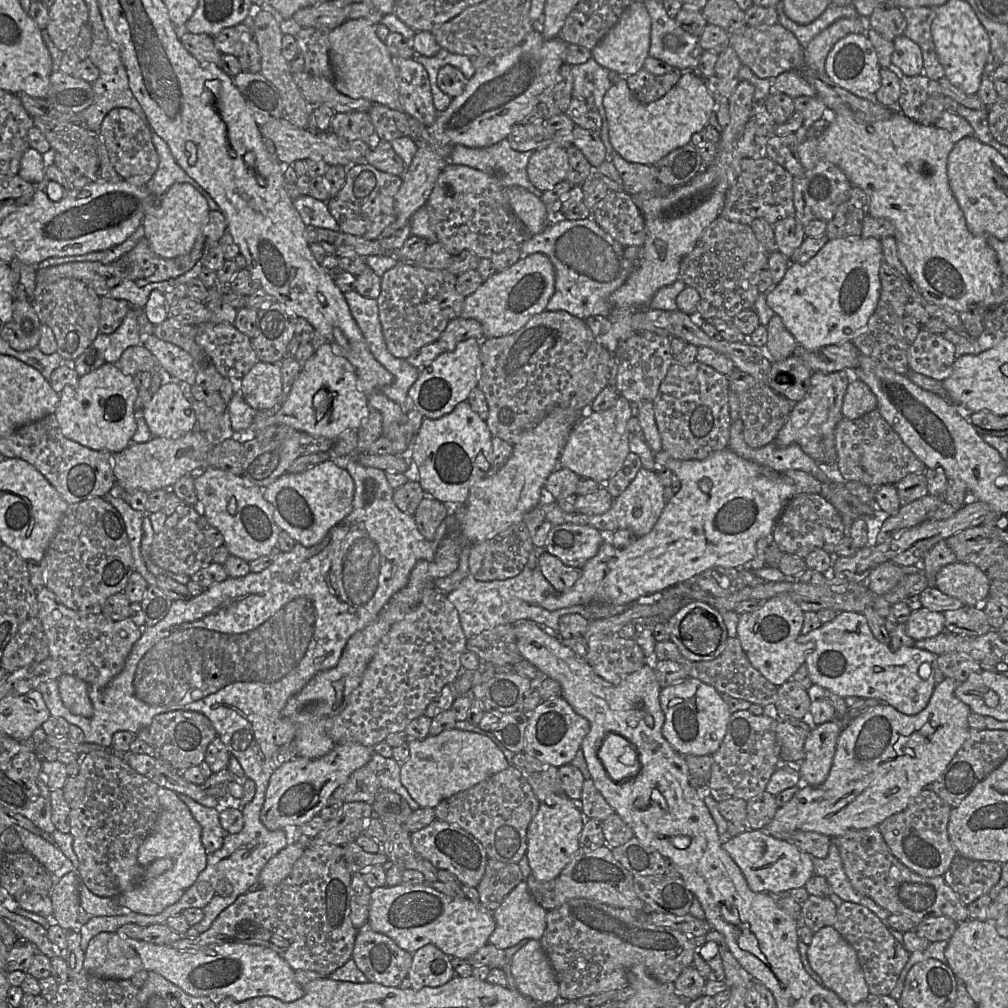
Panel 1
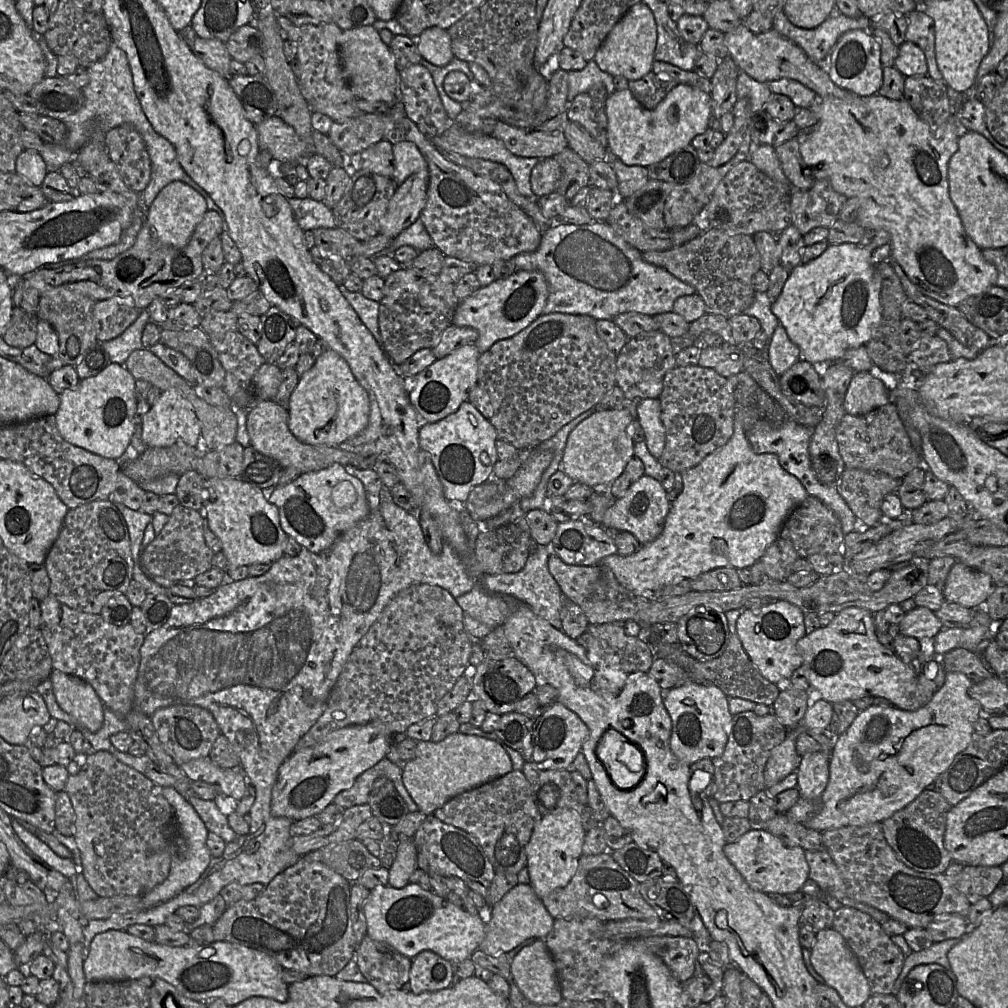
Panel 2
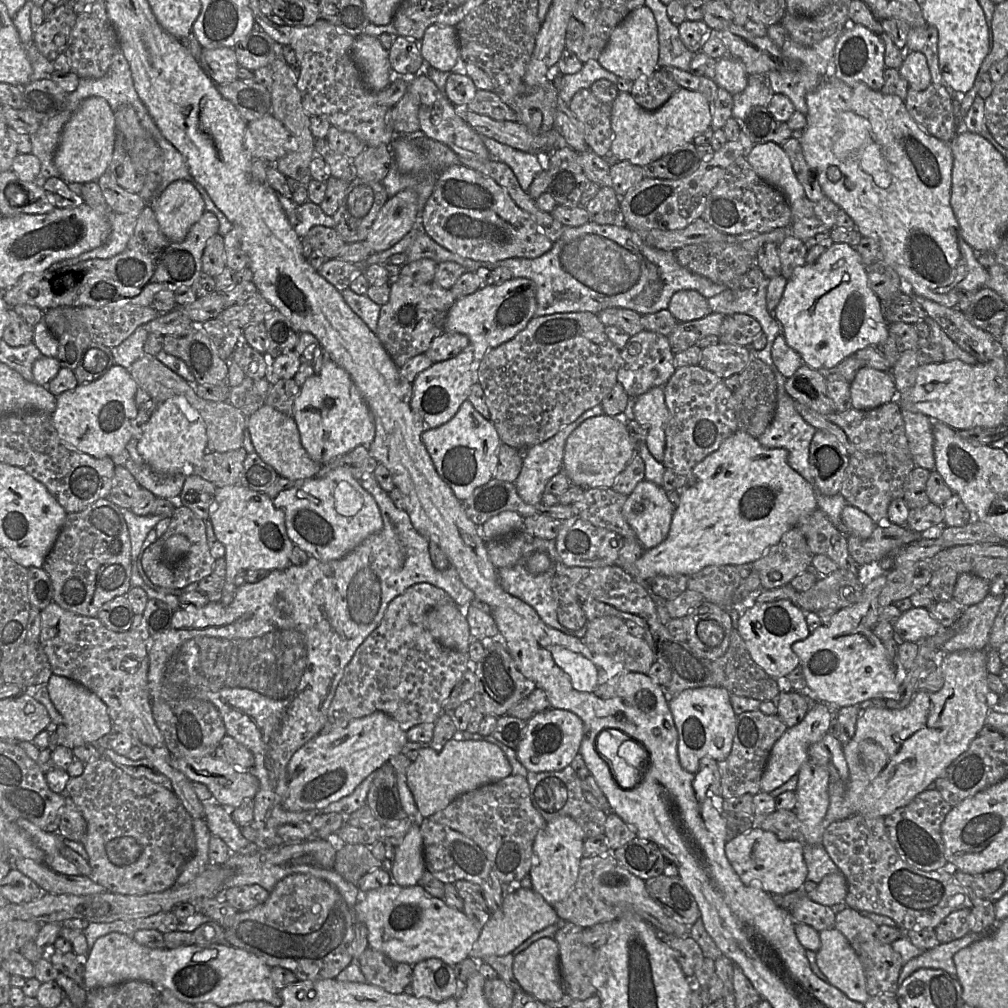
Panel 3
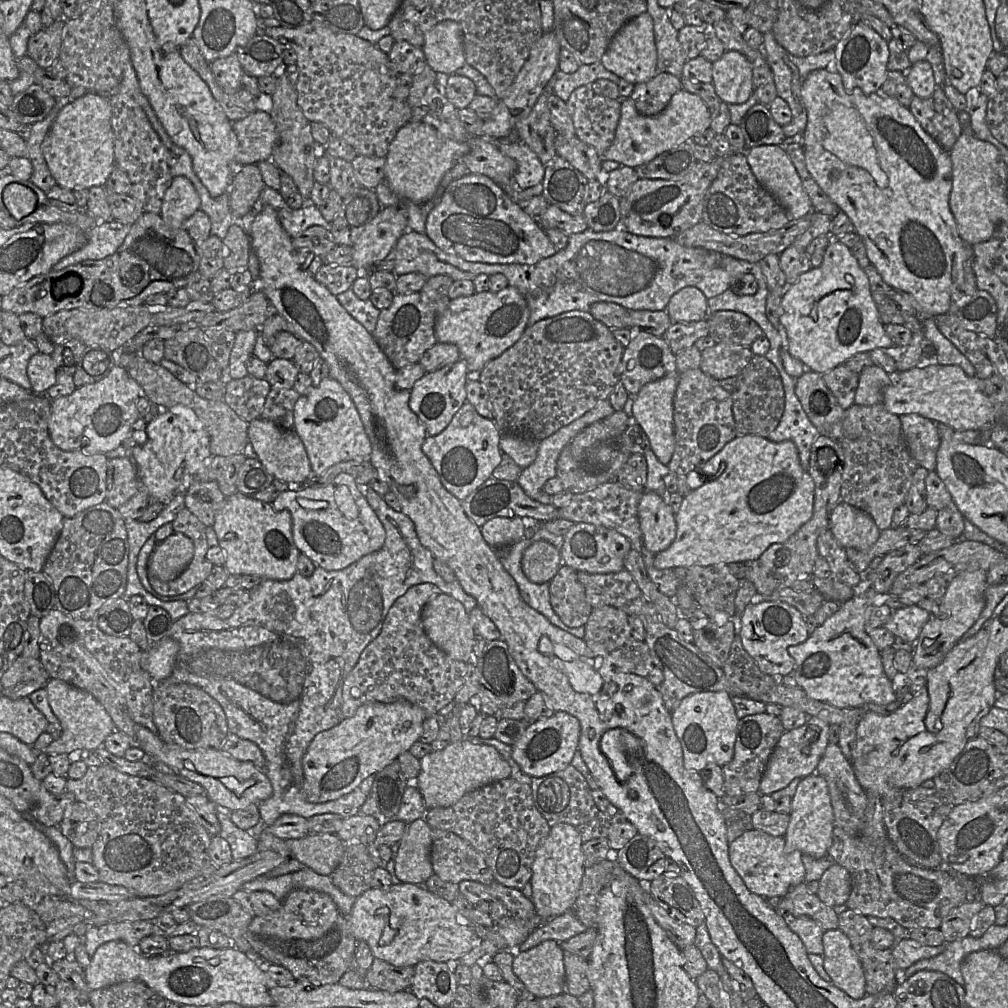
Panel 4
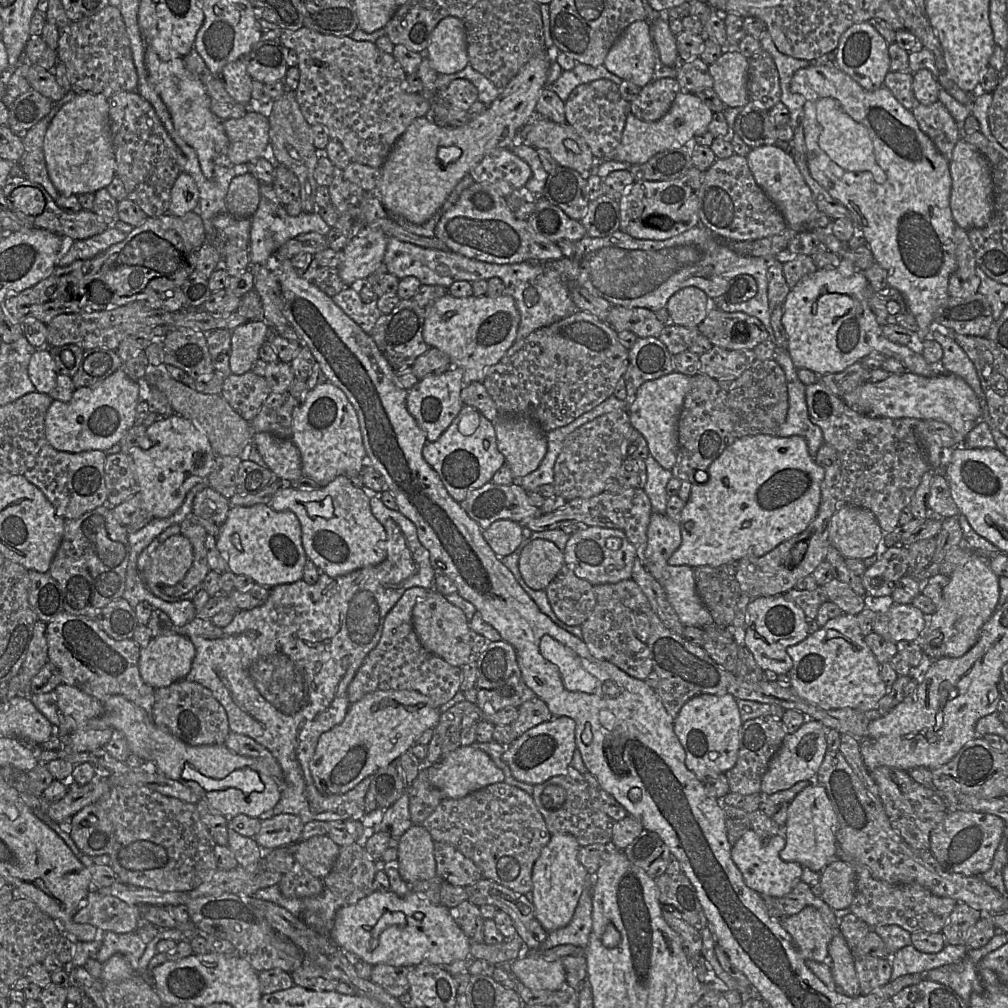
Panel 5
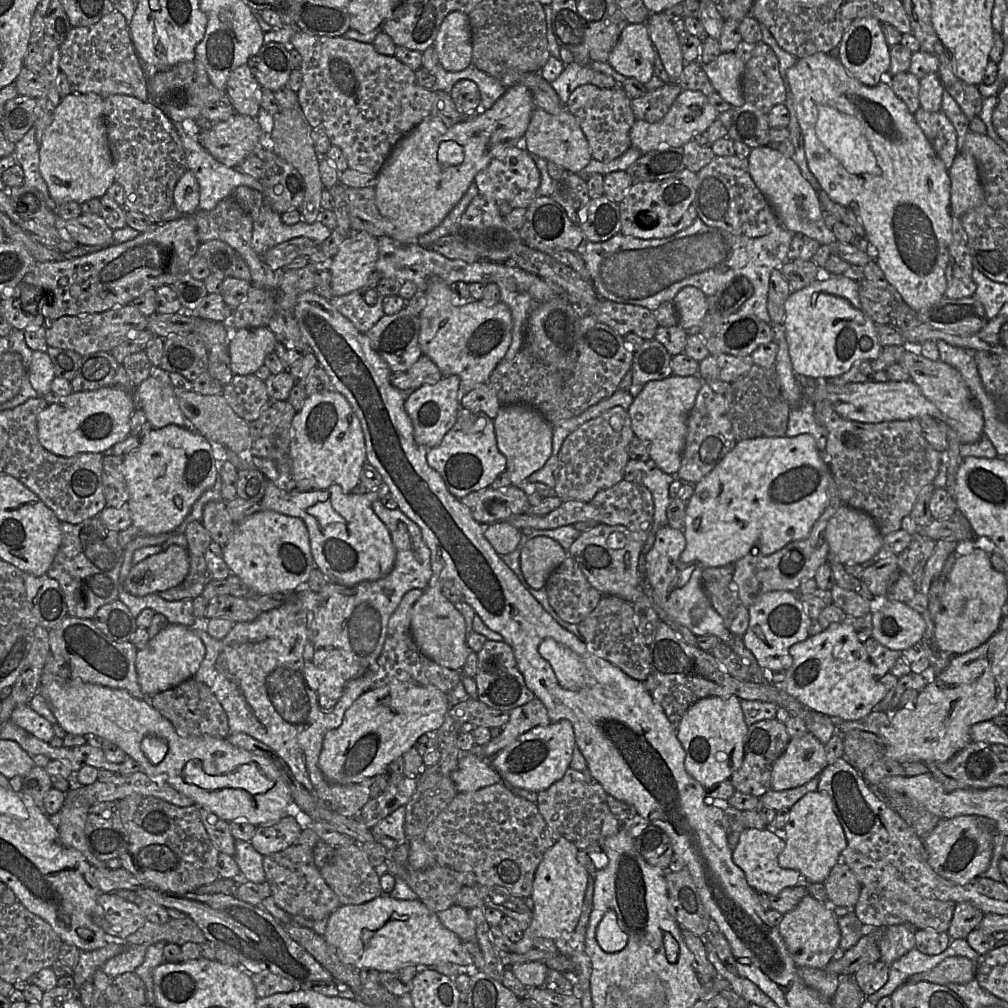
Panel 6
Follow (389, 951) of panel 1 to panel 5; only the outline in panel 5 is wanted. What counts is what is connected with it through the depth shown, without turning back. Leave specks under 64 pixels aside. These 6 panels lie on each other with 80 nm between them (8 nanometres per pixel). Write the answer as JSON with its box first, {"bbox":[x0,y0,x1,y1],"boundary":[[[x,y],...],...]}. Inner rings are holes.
{"bbox":[370,964,414,999],"boundary":[[[376,964],[373,965],[370,980],[392,996],[403,999],[409,991],[409,974],[414,967]]]}

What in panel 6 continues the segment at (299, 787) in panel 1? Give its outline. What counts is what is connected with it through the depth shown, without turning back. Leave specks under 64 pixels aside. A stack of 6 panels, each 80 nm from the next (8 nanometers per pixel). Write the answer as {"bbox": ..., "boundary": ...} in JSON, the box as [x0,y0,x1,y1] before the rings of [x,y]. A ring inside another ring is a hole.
{"bbox":[319,681,449,785],"boundary":[[[393,681],[371,689],[346,710],[339,727],[325,734],[319,768],[329,782],[341,785],[374,777],[393,760],[416,747],[421,735],[438,730],[449,708],[448,694],[433,685]]]}

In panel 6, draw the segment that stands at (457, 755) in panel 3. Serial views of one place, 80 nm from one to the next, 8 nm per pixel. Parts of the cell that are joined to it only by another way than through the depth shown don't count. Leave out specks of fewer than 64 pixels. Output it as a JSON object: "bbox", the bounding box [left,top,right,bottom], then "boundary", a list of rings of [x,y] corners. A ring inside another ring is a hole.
{"bbox":[452,751,503,793],"boundary":[[[473,751],[461,753],[452,780],[459,793],[473,792],[503,781],[489,760]]]}

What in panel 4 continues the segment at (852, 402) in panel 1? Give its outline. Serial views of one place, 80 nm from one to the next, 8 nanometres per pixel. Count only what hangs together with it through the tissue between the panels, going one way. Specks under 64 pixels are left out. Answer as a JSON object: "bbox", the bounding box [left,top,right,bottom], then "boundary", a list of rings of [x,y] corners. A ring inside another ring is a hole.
{"bbox":[854,365,898,406],"boundary":[[[872,365],[859,374],[854,403],[860,406],[871,406],[882,403],[884,389],[893,382],[898,372],[888,374],[883,368]]]}

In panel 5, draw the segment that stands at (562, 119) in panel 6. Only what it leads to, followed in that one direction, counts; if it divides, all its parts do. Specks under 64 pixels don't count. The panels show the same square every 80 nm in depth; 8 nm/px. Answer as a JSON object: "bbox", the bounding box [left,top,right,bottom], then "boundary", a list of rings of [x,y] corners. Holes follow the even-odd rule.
{"bbox":[523,116,594,173],"boundary":[[[538,116],[523,143],[550,152],[558,165],[589,173],[594,155],[585,140],[568,123],[558,124]]]}

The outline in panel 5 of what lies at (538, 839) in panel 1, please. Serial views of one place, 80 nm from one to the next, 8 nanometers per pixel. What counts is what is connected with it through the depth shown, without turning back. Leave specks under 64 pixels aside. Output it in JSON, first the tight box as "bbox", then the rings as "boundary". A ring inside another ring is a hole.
{"bbox":[532,833,587,932],"boundary":[[[569,833],[553,834],[542,849],[532,871],[532,894],[535,915],[546,932],[567,926],[578,906],[587,881],[587,870],[578,858],[580,845]]]}

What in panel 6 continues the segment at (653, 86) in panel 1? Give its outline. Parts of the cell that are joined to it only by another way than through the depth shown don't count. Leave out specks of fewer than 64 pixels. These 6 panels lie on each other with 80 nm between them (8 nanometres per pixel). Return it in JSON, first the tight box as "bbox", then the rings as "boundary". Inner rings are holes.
{"bbox":[631,82,681,123],"boundary":[[[669,82],[656,90],[647,91],[639,98],[632,99],[631,106],[635,119],[649,123],[658,122],[668,113],[681,91],[677,83]]]}

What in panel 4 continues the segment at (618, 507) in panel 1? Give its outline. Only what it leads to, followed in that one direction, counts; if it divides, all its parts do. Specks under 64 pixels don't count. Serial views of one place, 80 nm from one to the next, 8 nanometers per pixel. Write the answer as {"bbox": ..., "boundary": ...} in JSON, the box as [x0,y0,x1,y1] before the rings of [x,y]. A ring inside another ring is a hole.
{"bbox":[638,491,676,555],"boundary":[[[643,491],[638,519],[646,548],[654,555],[667,549],[676,537],[675,514],[660,495]]]}

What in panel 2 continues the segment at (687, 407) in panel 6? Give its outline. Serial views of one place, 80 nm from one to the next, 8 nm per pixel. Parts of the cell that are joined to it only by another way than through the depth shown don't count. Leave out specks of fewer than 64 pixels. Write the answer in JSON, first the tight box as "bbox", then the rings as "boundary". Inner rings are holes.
{"bbox":[637,398,665,459],"boundary":[[[659,398],[638,401],[637,420],[643,428],[649,452],[654,458],[659,459],[665,446],[665,429],[661,420]]]}

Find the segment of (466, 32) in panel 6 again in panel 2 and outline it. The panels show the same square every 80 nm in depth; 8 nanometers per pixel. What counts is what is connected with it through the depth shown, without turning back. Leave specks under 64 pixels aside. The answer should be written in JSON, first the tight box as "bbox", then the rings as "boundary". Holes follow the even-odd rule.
{"bbox":[411,27,454,66],"boundary":[[[431,27],[424,30],[418,38],[411,38],[415,41],[419,53],[422,58],[427,60],[433,65],[436,66],[446,66],[454,58],[454,54],[451,49],[451,38],[447,30],[439,27]]]}

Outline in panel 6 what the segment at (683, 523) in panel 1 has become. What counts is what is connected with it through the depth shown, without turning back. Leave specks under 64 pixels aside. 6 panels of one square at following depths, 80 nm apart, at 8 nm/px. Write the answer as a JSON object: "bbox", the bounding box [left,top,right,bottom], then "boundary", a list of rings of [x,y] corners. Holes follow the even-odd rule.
{"bbox":[680,434,831,567],"boundary":[[[810,434],[758,437],[737,442],[715,468],[694,485],[693,494],[686,503],[683,529],[686,547],[680,561],[698,563],[702,567],[723,567],[734,564],[752,551],[769,556],[793,541],[806,539],[828,505],[831,476],[827,459],[819,452]]]}

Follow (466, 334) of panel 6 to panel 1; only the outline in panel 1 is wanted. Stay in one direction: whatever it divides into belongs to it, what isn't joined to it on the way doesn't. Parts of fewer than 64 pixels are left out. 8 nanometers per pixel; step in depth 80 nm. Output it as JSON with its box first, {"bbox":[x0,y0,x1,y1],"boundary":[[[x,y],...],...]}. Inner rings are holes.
{"bbox":[462,253,555,339],"boundary":[[[543,253],[520,258],[511,267],[496,272],[464,299],[462,318],[475,319],[482,325],[484,339],[509,335],[520,330],[535,315],[546,310],[555,291],[555,269]]]}

